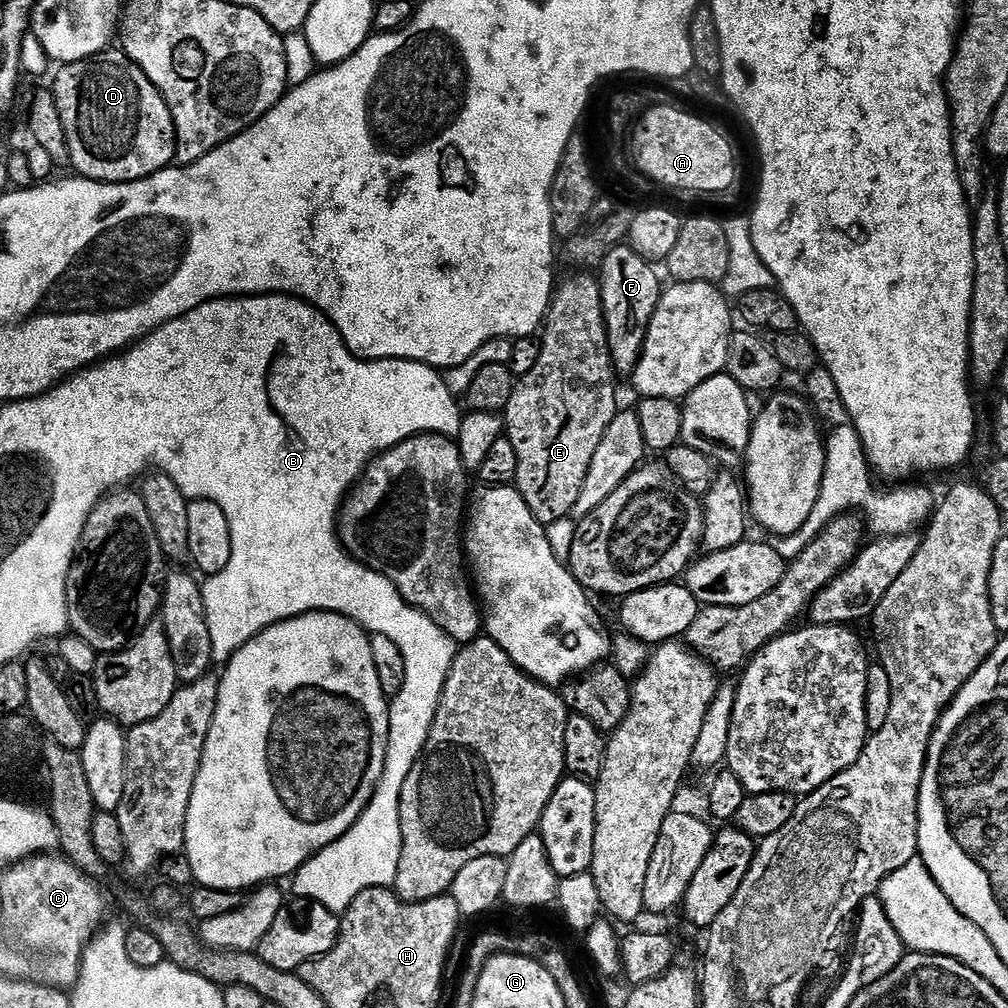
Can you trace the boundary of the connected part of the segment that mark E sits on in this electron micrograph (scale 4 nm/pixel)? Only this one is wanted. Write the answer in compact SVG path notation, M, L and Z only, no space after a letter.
M592 274L580 275L584 276L568 276L555 285L546 313L544 337L538 340L538 360L528 374L515 381L510 402L502 413L507 438L514 442L514 451L518 454L514 487L522 494L526 506L530 506L534 518L545 526L572 516L572 504L578 502L578 490L582 489L594 450L618 411L618 374L612 366L604 307L600 301L600 281Z

